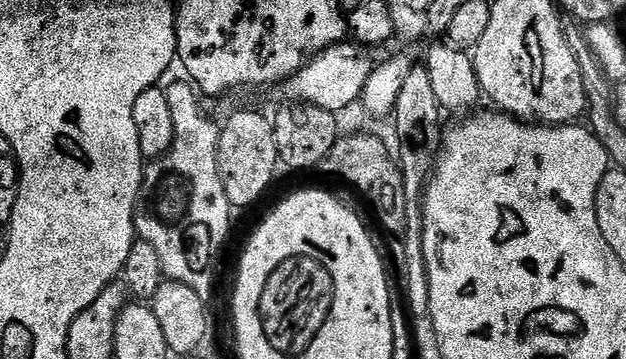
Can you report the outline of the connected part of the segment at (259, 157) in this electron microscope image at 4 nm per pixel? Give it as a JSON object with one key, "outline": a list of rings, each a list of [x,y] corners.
{"outline":[[[238,110],[218,132],[218,171],[231,207],[250,206],[262,198],[262,193],[274,182],[274,173],[280,170],[276,152],[274,124],[269,117],[254,110]]]}

